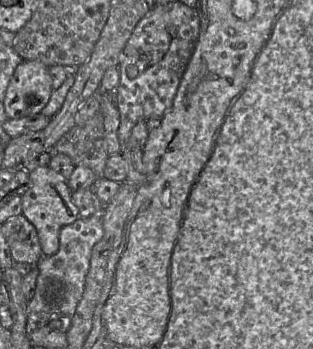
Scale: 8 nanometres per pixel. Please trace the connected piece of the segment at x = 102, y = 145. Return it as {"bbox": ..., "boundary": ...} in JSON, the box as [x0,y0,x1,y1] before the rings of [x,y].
{"bbox":[52,112,109,178],"boundary":[[[98,112],[86,123],[74,125],[57,141],[52,153],[65,154],[75,166],[91,169],[96,178],[103,177],[109,155],[102,114]]]}

